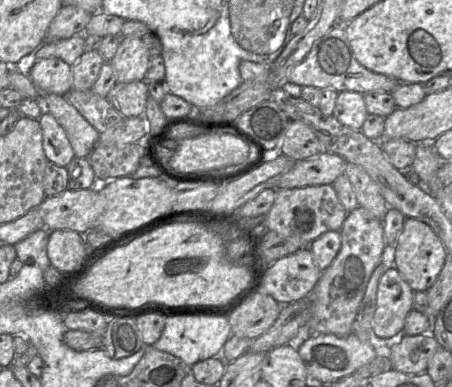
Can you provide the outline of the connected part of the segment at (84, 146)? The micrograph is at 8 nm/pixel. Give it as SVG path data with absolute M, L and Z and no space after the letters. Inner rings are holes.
M41 94L44 111L49 112L64 129L75 157L88 158L100 133L71 105L63 95Z

